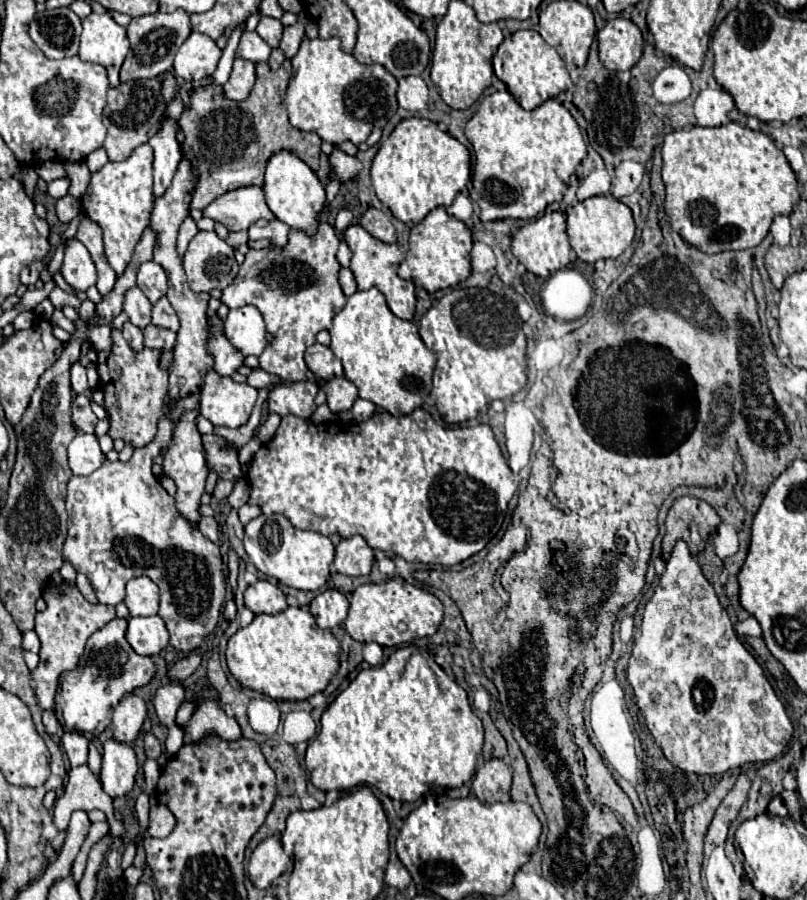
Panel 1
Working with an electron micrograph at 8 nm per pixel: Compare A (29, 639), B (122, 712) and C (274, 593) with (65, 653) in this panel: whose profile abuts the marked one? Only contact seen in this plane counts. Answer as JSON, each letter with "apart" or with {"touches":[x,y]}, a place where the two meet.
{"A":{"touches":[39,640]},"B":"apart","C":"apart"}

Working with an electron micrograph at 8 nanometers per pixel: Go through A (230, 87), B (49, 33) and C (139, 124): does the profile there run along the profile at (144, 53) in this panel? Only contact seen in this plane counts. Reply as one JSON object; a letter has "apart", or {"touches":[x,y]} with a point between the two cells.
{"A":"apart","B":"apart","C":{"touches":[140,79]}}

